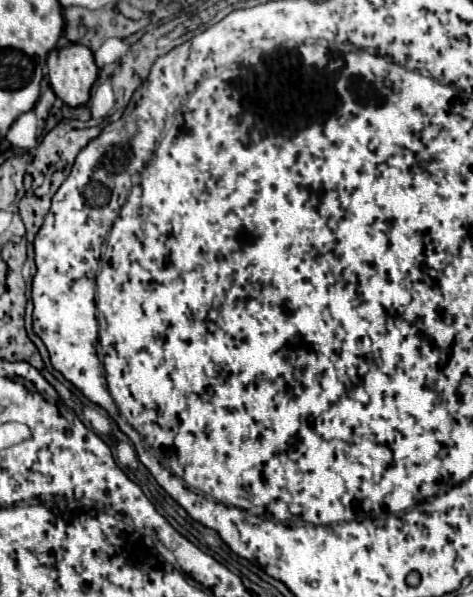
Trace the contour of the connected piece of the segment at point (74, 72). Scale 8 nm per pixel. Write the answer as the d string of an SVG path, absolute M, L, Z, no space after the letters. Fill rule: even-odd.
M72 43L48 53L48 79L54 93L70 107L82 105L90 97L90 87L98 77L94 55L86 45Z

